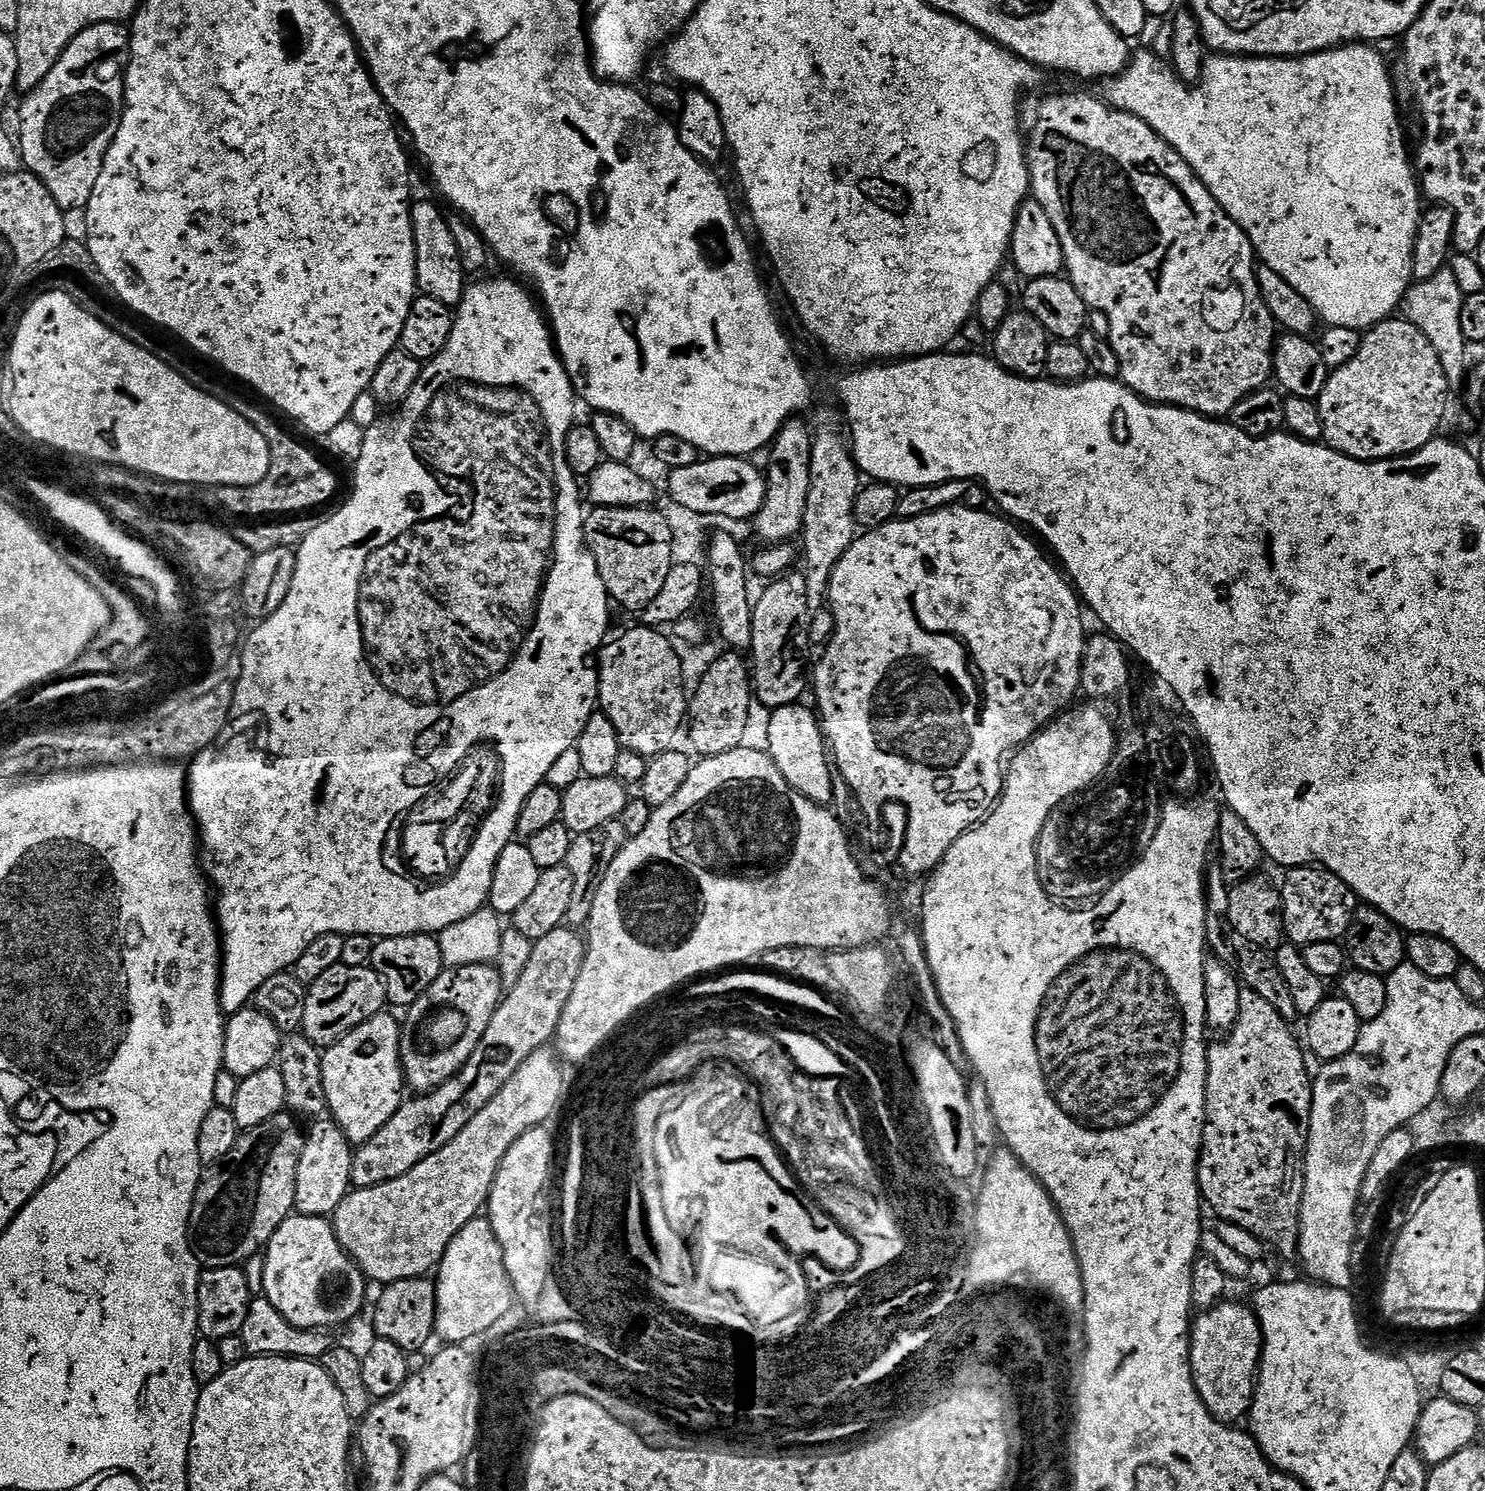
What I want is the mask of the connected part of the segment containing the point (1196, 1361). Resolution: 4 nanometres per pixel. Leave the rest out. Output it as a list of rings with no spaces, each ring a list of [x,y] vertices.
[[[1221,1302],[1215,1308],[1201,1311],[1191,1321],[1188,1361],[1192,1367],[1192,1380],[1209,1414],[1221,1422],[1236,1422],[1252,1403],[1262,1337],[1255,1311],[1249,1305],[1247,1308],[1244,1304],[1228,1303]]]

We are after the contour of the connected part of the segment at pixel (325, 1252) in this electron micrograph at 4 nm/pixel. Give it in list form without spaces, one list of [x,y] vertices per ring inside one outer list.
[[[289,1216],[270,1238],[263,1253],[264,1292],[263,1295],[286,1318],[299,1328],[319,1328],[324,1320],[324,1310],[318,1302],[320,1280],[340,1264],[344,1246],[336,1237],[336,1229],[325,1217]]]

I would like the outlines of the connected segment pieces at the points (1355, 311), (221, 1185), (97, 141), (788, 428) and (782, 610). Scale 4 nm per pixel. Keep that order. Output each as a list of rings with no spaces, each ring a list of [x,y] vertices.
[[[1357,42],[1338,48],[1329,48],[1327,52],[1316,52],[1313,56],[1293,56],[1291,58],[1273,58],[1270,56],[1243,56],[1216,54],[1205,59],[1204,69],[1195,86],[1189,86],[1164,64],[1152,52],[1140,52],[1131,57],[1127,68],[1118,76],[1107,81],[1107,103],[1113,108],[1123,108],[1134,114],[1134,118],[1142,118],[1150,130],[1154,130],[1166,143],[1196,171],[1196,177],[1206,185],[1210,194],[1226,210],[1228,217],[1248,235],[1252,243],[1252,251],[1258,257],[1263,267],[1274,270],[1316,312],[1317,317],[1325,325],[1333,328],[1354,328],[1367,330],[1379,324],[1381,320],[1389,319],[1392,312],[1401,307],[1404,295],[1408,292],[1412,277],[1412,251],[1415,246],[1415,234],[1418,230],[1422,213],[1422,192],[1410,163],[1410,152],[1404,149],[1404,132],[1400,129],[1400,116],[1396,113],[1398,97],[1394,91],[1394,80],[1390,68],[1384,65],[1384,60],[1375,52],[1375,47],[1365,46]]]
[[[285,1110],[274,1118],[262,1122],[262,1126],[241,1131],[234,1148],[217,1164],[203,1169],[200,1185],[194,1198],[188,1231],[199,1255],[231,1257],[243,1242],[254,1214],[256,1199],[260,1193],[260,1179],[268,1156],[276,1147],[276,1141],[286,1132],[293,1131],[294,1116]]]
[[[92,24],[88,28],[78,33],[67,46],[64,47],[64,53],[56,60],[56,65],[52,67],[50,72],[46,74],[43,82],[32,89],[23,97],[24,105],[20,108],[20,136],[18,132],[18,147],[20,149],[20,159],[23,167],[31,172],[33,176],[44,183],[46,190],[50,190],[50,194],[54,198],[54,202],[58,202],[58,206],[65,210],[77,208],[83,210],[87,208],[90,198],[94,194],[94,186],[98,182],[98,178],[102,174],[102,166],[104,159],[108,153],[109,146],[112,145],[112,135],[116,132],[116,125],[120,119],[120,113],[124,106],[124,69],[126,67],[126,36],[120,33],[121,25],[114,24]]]
[[[793,418],[780,427],[780,432],[770,445],[766,487],[760,511],[754,517],[756,532],[768,544],[791,541],[792,535],[804,527],[806,498],[810,494],[810,458],[812,457],[813,429],[807,428],[800,418]]]
[[[793,570],[769,583],[755,601],[752,610],[752,647],[750,649],[750,679],[757,705],[765,704],[768,710],[775,710],[793,703],[797,699],[796,683],[804,672],[804,651],[810,648],[808,639],[808,595],[804,572]]]

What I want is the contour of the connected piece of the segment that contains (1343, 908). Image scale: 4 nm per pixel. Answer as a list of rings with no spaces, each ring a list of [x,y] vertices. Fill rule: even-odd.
[[[1319,866],[1294,868],[1280,888],[1284,907],[1284,936],[1297,946],[1330,943],[1347,937],[1348,927],[1358,907],[1358,897],[1333,872]]]

